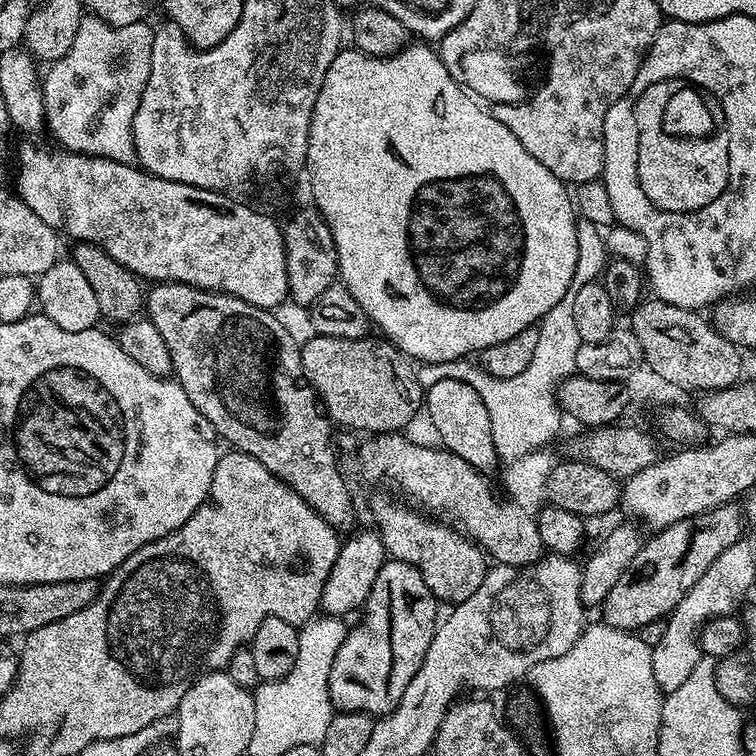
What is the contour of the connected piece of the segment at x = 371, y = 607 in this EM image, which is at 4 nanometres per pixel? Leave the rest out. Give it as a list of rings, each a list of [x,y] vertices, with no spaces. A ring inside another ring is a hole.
[[[385,559],[360,621],[347,629],[347,636],[334,656],[329,676],[329,698],[341,712],[367,712],[373,718],[388,715],[406,694],[410,678],[418,674],[426,650],[438,627],[436,595],[426,586],[413,564]]]

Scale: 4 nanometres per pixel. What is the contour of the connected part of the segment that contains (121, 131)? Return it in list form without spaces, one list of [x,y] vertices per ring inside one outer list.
[[[85,15],[74,46],[49,67],[52,69],[48,80],[46,76],[43,81],[46,128],[52,131],[61,149],[82,152],[85,156],[104,156],[123,164],[136,160],[132,123],[142,90],[150,78],[153,46],[151,23],[139,20],[130,26],[113,28],[94,15]]]

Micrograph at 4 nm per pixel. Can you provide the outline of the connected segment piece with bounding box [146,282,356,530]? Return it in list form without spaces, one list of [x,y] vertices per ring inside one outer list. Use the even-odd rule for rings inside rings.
[[[156,282],[146,292],[146,319],[158,328],[166,342],[172,363],[171,375],[186,390],[186,398],[194,402],[194,410],[210,422],[217,437],[229,440],[231,447],[245,452],[288,484],[332,528],[343,530],[356,524],[352,496],[342,473],[336,469],[332,453],[334,425],[328,419],[320,398],[304,376],[300,344],[284,329],[282,321],[269,309],[250,306],[242,298],[189,284]]]

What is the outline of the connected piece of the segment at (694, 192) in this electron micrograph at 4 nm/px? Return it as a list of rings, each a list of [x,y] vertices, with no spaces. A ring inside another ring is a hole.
[[[686,80],[654,82],[654,86],[639,92],[634,103],[638,122],[638,178],[646,198],[659,202],[662,210],[697,212],[702,206],[710,206],[726,190],[728,172],[734,166],[734,145],[728,138],[728,123],[720,103]],[[691,116],[696,116],[696,133],[688,136],[684,127]]]

